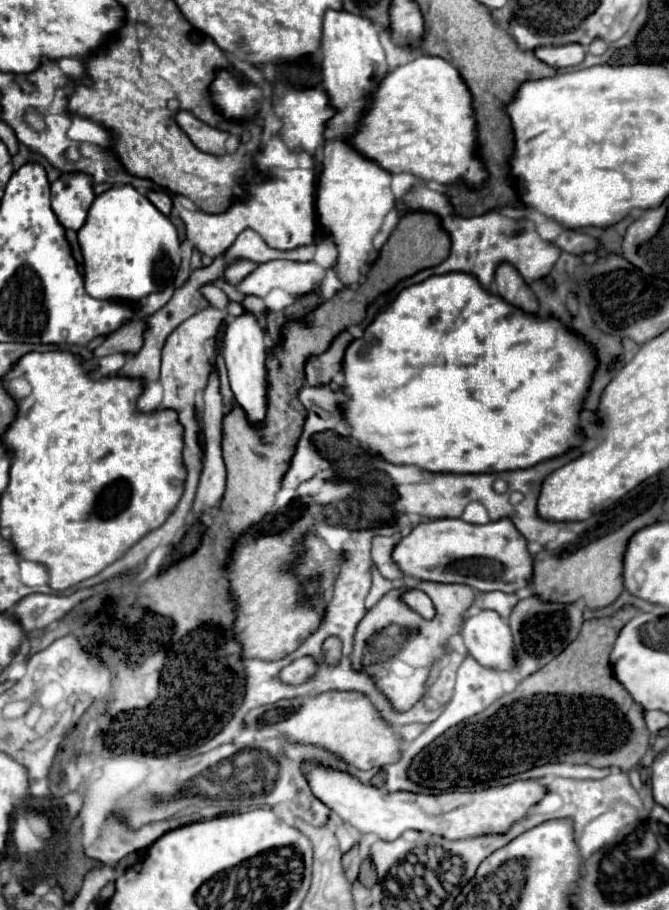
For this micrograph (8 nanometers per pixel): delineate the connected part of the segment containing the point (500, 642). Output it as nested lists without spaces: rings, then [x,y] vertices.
[[[481,611],[465,619],[461,637],[471,657],[483,667],[497,671],[511,671],[515,667],[511,629],[495,611]]]

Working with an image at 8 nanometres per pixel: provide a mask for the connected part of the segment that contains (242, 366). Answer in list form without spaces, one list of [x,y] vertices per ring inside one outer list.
[[[243,313],[241,317],[235,317],[225,325],[221,355],[227,365],[229,383],[231,383],[231,391],[237,405],[245,411],[247,423],[253,429],[261,429],[267,415],[267,389],[269,389],[267,365],[265,365],[267,363],[267,337],[261,323],[255,319],[255,315]]]

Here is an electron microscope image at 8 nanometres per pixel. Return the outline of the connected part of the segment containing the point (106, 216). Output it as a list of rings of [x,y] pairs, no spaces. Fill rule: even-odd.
[[[131,185],[111,187],[95,197],[95,201],[89,207],[85,225],[77,231],[77,241],[83,253],[85,289],[95,299],[137,303],[147,295],[161,291],[169,283],[169,279],[173,285],[181,265],[181,249],[179,249],[179,237],[175,225],[163,213],[159,213],[145,195],[137,193]]]

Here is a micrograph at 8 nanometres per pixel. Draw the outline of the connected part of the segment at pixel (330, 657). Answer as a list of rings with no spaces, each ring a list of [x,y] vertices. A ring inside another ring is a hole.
[[[331,639],[331,643],[327,643],[325,649],[327,649],[327,653],[325,653],[327,663],[331,661],[331,665],[335,665],[333,661],[339,661],[339,657],[341,657],[341,641],[339,639]]]

